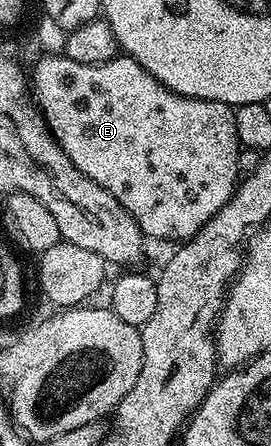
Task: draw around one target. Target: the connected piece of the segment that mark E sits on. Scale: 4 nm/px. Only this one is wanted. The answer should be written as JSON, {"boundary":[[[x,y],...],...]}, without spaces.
{"boundary":[[[41,55],[38,58],[33,65],[33,73],[31,69],[31,93],[41,116],[45,118],[45,123],[49,126],[53,140],[69,156],[74,167],[83,171],[83,175],[87,175],[87,179],[99,183],[99,187],[111,191],[111,195],[115,195],[115,199],[119,199],[119,203],[133,216],[135,223],[146,238],[158,237],[161,241],[184,243],[190,237],[194,237],[205,226],[207,219],[211,219],[229,202],[239,181],[236,160],[243,148],[241,142],[237,140],[235,115],[230,106],[218,101],[195,99],[172,93],[166,85],[154,79],[134,57],[128,55],[116,55],[109,61],[100,62],[97,65],[77,63],[64,55]]]}

